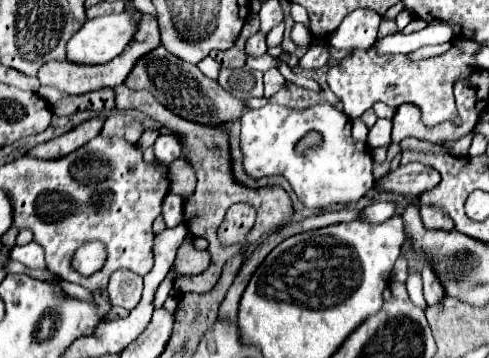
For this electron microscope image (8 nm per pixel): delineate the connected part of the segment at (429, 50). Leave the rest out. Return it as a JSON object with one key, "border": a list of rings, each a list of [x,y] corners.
{"border":[[[446,42],[446,44],[438,44],[438,46],[422,46],[418,48],[416,52],[408,54],[410,58],[416,58],[416,60],[422,60],[422,58],[430,58],[430,56],[440,56],[444,52],[448,52],[452,48],[452,42]]]}

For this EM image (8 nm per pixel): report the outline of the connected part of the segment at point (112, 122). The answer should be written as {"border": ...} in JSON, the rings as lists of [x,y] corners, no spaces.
{"border":[[[116,112],[116,114],[110,114],[106,118],[102,136],[108,136],[108,138],[124,138],[124,140],[136,144],[140,140],[142,132],[144,132],[142,120],[138,120],[132,114],[124,114],[124,112],[118,114]]]}

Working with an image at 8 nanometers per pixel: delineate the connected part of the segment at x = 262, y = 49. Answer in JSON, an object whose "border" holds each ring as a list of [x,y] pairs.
{"border":[[[256,32],[246,40],[246,52],[252,56],[262,56],[266,54],[266,36],[262,32]]]}

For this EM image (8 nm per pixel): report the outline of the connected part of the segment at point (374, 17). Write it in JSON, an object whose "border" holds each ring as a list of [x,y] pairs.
{"border":[[[356,10],[350,12],[336,32],[330,36],[330,44],[340,50],[370,48],[376,42],[380,16],[374,10]]]}

